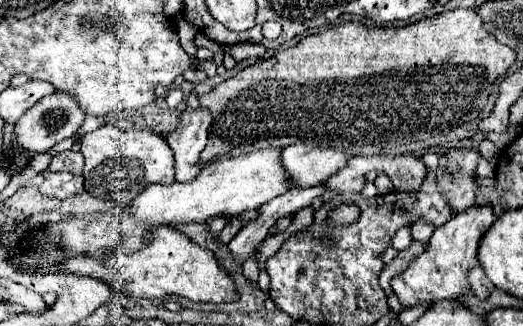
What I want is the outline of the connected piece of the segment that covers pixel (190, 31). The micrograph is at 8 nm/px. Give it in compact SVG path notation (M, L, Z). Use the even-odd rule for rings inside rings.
M183 17L179 18L176 24L178 24L178 36L182 49L184 49L189 56L195 58L197 47L194 45L194 37L196 37L196 33L198 33L196 27L190 25Z

